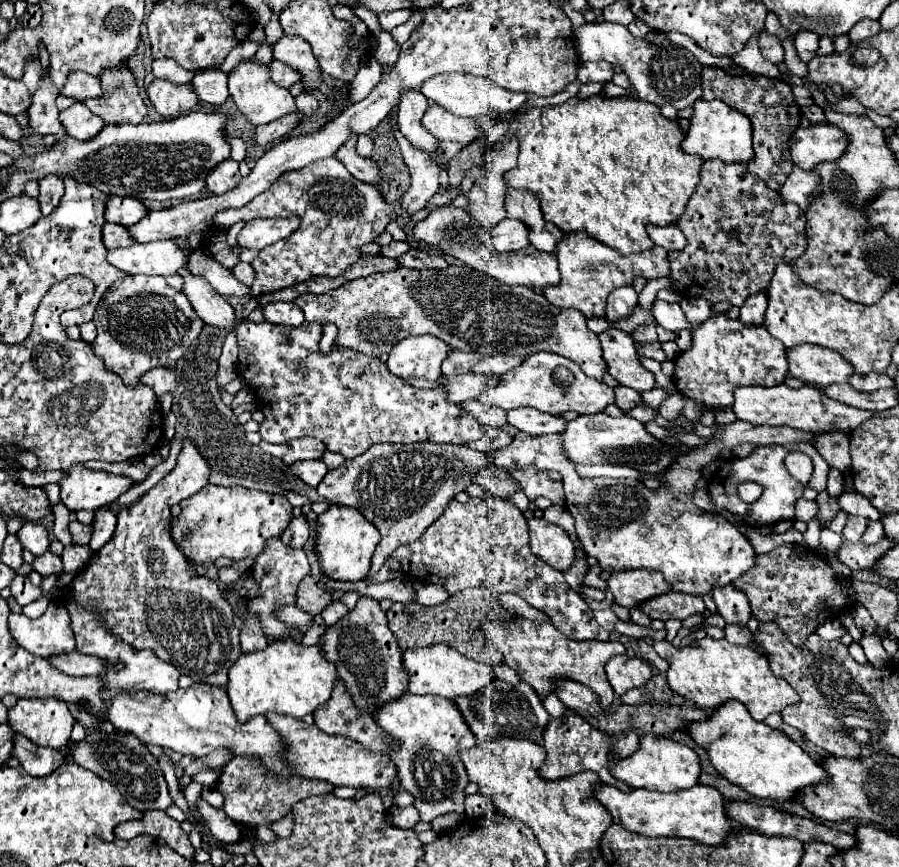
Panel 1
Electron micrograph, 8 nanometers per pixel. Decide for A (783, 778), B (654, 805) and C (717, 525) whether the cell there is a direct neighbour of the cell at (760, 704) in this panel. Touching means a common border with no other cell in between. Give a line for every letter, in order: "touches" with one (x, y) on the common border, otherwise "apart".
A: touches (743, 706)
B: apart
C: apart

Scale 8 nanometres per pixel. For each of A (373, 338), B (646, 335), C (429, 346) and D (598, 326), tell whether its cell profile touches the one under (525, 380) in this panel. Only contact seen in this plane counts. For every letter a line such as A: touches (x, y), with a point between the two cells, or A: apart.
A: touches (567, 358)
B: apart
C: apart
D: apart

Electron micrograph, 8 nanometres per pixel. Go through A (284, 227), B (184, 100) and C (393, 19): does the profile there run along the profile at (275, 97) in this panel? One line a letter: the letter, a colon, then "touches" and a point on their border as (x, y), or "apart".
A: apart
B: apart
C: apart

